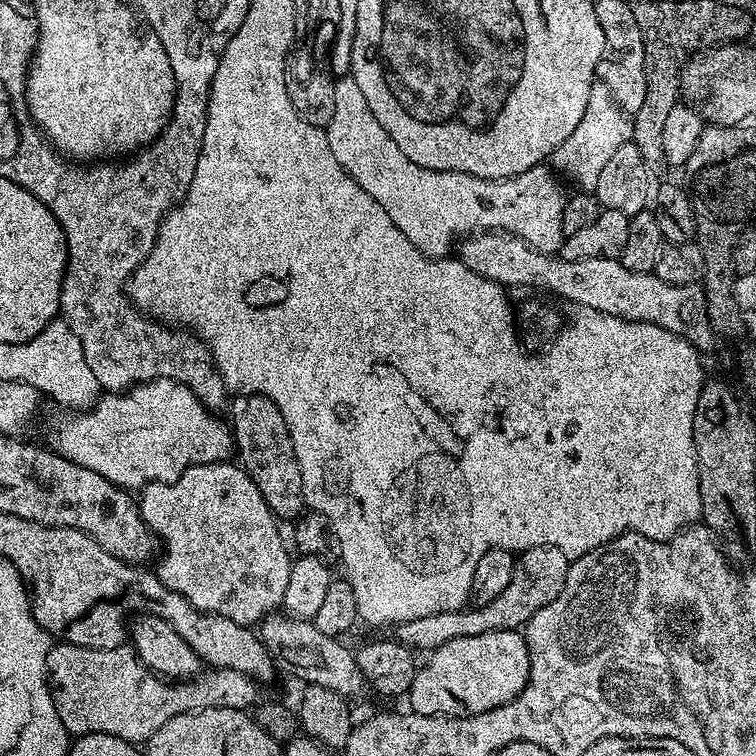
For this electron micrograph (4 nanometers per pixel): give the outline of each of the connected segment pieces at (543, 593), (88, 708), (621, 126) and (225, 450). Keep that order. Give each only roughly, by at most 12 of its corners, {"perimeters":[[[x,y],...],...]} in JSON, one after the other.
{"perimeters":[[[554,546],[516,556],[494,602],[395,625],[395,639],[431,650],[454,638],[523,629],[566,586]],[[56,642],[48,689],[72,738],[140,746],[178,714],[251,709],[257,681],[157,676],[128,646]],[[607,86],[550,157],[579,191],[595,193],[632,121]],[[185,384],[104,394],[51,447],[117,488],[234,456]]]}

